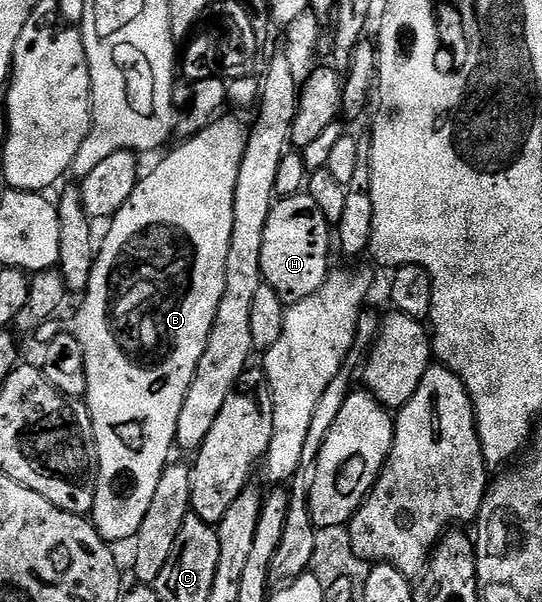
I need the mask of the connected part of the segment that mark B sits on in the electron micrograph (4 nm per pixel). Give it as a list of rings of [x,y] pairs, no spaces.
[[[220,116],[218,119],[211,122],[209,127],[205,127],[197,135],[186,138],[179,146],[152,171],[151,174],[144,176],[139,184],[135,186],[133,195],[125,203],[125,207],[121,207],[121,211],[117,211],[114,217],[110,218],[107,229],[107,234],[102,234],[101,244],[97,249],[95,258],[95,266],[91,272],[91,278],[87,284],[85,292],[82,294],[83,306],[79,309],[79,314],[75,317],[75,326],[73,332],[77,340],[81,343],[81,351],[85,355],[85,375],[87,376],[87,396],[85,404],[89,412],[91,412],[91,422],[93,423],[93,435],[95,436],[95,446],[97,447],[97,459],[99,460],[99,478],[95,484],[95,508],[93,510],[93,524],[95,530],[102,535],[104,541],[108,543],[116,543],[115,541],[130,542],[137,535],[137,531],[141,527],[141,523],[145,520],[145,515],[149,511],[149,503],[153,503],[153,495],[157,492],[157,482],[160,481],[164,469],[167,468],[172,460],[171,449],[176,448],[175,436],[177,435],[177,415],[181,415],[181,403],[185,403],[185,395],[189,391],[189,383],[193,383],[193,375],[197,371],[197,363],[201,363],[201,355],[205,351],[205,347],[209,343],[209,335],[213,327],[213,319],[217,319],[217,307],[221,303],[221,294],[225,291],[225,271],[227,270],[227,256],[229,255],[229,239],[233,239],[233,195],[237,191],[237,175],[241,171],[241,159],[245,155],[245,147],[247,146],[247,135],[249,129],[245,124],[242,125],[235,117]]]

